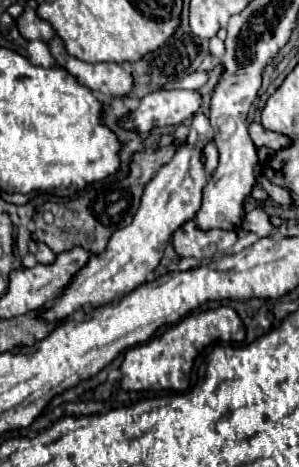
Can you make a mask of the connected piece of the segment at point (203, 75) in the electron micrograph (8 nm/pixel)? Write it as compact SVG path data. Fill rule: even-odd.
M200 70L200 72L192 72L192 74L188 74L188 76L184 76L184 80L166 84L166 86L162 86L162 88L188 88L188 90L198 90L198 88L202 88L206 82L208 82L208 72Z

